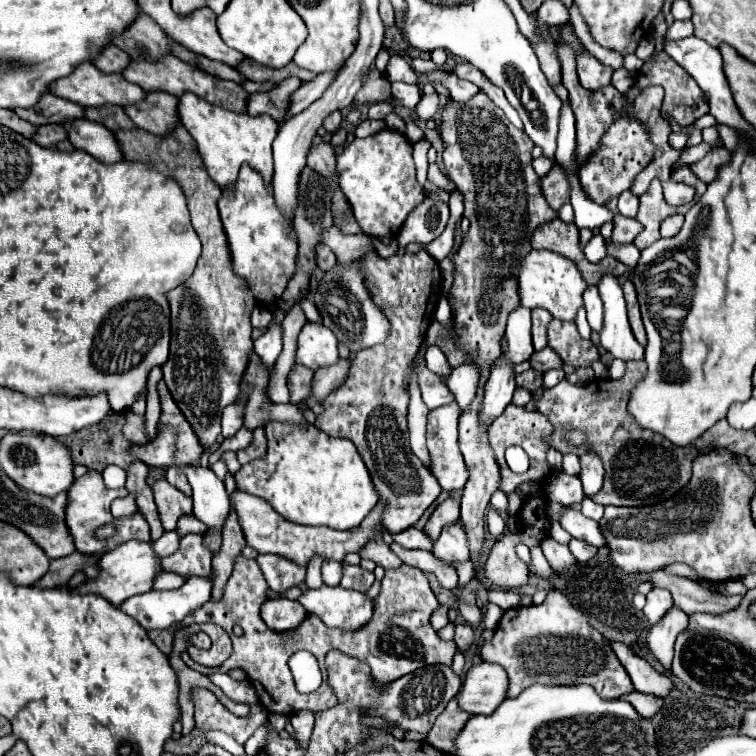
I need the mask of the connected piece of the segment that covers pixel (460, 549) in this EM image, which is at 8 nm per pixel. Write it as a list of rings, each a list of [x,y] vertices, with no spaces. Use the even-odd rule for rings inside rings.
[[[460,522],[444,528],[444,532],[440,534],[440,538],[434,544],[432,554],[448,566],[454,566],[456,560],[458,562],[468,560],[468,542],[466,542],[466,534]]]

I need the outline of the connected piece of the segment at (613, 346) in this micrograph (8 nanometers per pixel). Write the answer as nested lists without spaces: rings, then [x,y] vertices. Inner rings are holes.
[[[604,272],[600,276],[598,290],[604,302],[604,326],[600,330],[600,344],[614,358],[642,360],[644,348],[632,336],[632,328],[626,316],[626,302],[618,278]]]

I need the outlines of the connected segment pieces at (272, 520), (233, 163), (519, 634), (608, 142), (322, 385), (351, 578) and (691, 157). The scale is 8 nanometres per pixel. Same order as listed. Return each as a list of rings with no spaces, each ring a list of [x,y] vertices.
[[[234,492],[230,500],[232,500],[232,506],[234,506],[236,514],[238,514],[238,520],[240,520],[240,526],[244,530],[246,542],[252,548],[256,548],[262,554],[284,556],[286,560],[292,560],[294,564],[300,564],[300,566],[306,566],[314,556],[324,556],[326,560],[342,562],[342,558],[348,552],[356,552],[368,540],[372,540],[372,534],[374,534],[374,530],[378,526],[382,530],[382,522],[380,522],[382,504],[376,506],[368,514],[368,518],[364,520],[364,524],[360,524],[360,528],[352,528],[348,532],[340,532],[340,530],[332,530],[332,528],[324,528],[324,526],[292,524],[292,522],[284,520],[280,514],[276,514],[268,502],[264,502],[262,498],[256,498],[252,494],[246,494],[246,492]]]
[[[186,92],[178,98],[178,118],[196,140],[208,174],[220,188],[236,182],[238,170],[244,162],[256,168],[266,180],[272,178],[272,140],[278,132],[278,122],[272,120],[272,116],[248,116],[248,112],[230,112]]]
[[[558,590],[548,592],[540,606],[506,610],[506,618],[498,622],[494,638],[484,642],[480,658],[506,670],[510,680],[508,698],[518,696],[532,684],[588,684],[604,700],[620,698],[634,690],[630,676],[614,656],[608,640]]]
[[[624,112],[620,118],[614,120],[614,124],[602,136],[596,152],[592,152],[580,166],[580,182],[586,194],[596,204],[606,204],[608,200],[620,196],[624,190],[630,190],[634,176],[640,174],[640,170],[644,170],[646,164],[652,162],[652,156],[654,156],[654,144],[650,140],[648,128],[638,118]]]
[[[340,358],[336,364],[332,366],[324,366],[320,370],[314,372],[314,380],[312,380],[312,396],[320,402],[322,398],[326,398],[334,388],[338,388],[350,368],[350,358]]]
[[[344,566],[344,578],[340,582],[342,588],[366,592],[374,582],[374,574],[368,570],[362,570],[360,566]]]
[[[704,142],[698,144],[698,146],[686,146],[684,152],[682,152],[682,156],[680,156],[680,160],[674,164],[674,168],[682,166],[682,164],[692,164],[694,160],[700,160],[708,150],[710,150],[710,146],[704,144]]]

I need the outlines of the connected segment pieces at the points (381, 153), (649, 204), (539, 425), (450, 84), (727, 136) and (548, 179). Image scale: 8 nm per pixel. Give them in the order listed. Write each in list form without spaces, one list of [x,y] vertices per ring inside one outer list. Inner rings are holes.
[[[382,130],[364,140],[354,138],[336,158],[336,172],[340,190],[368,236],[396,236],[410,210],[424,200],[424,190],[416,184],[412,144],[394,130]]]
[[[654,180],[648,188],[646,194],[640,196],[640,212],[636,216],[636,220],[644,226],[644,230],[634,238],[634,244],[638,250],[648,248],[650,244],[654,244],[660,234],[658,228],[662,224],[662,220],[666,220],[672,214],[686,214],[690,210],[690,204],[682,204],[682,206],[668,206],[664,196],[662,196],[662,184],[660,180]]]
[[[510,403],[504,412],[492,423],[492,426],[488,429],[488,436],[494,455],[498,458],[498,466],[502,470],[502,482],[500,482],[500,490],[502,492],[510,494],[512,488],[516,488],[522,482],[528,482],[528,480],[542,480],[544,482],[550,476],[550,470],[548,470],[548,464],[546,464],[546,450],[548,450],[548,446],[544,444],[542,438],[546,435],[551,435],[552,432],[554,432],[552,422],[544,414],[540,414],[536,410],[529,412],[525,408],[518,407],[513,403]],[[512,444],[522,446],[524,452],[530,456],[530,468],[524,474],[516,474],[516,472],[512,472],[508,468],[505,460],[505,450],[506,446],[512,446]]]
[[[430,70],[430,72],[426,72],[426,78],[434,86],[438,86],[438,84],[444,86],[450,94],[450,100],[456,100],[456,104],[464,104],[464,100],[470,100],[478,92],[476,84],[472,84],[468,80],[462,80],[456,74],[442,72],[442,70]]]
[[[717,124],[715,128],[720,132],[720,138],[724,140],[724,148],[732,150],[732,146],[736,146],[736,142],[738,142],[738,132],[728,126],[722,126],[722,124]]]
[[[558,164],[544,178],[540,178],[540,188],[544,192],[544,198],[548,200],[548,206],[552,206],[554,210],[558,210],[570,198],[568,178]]]

